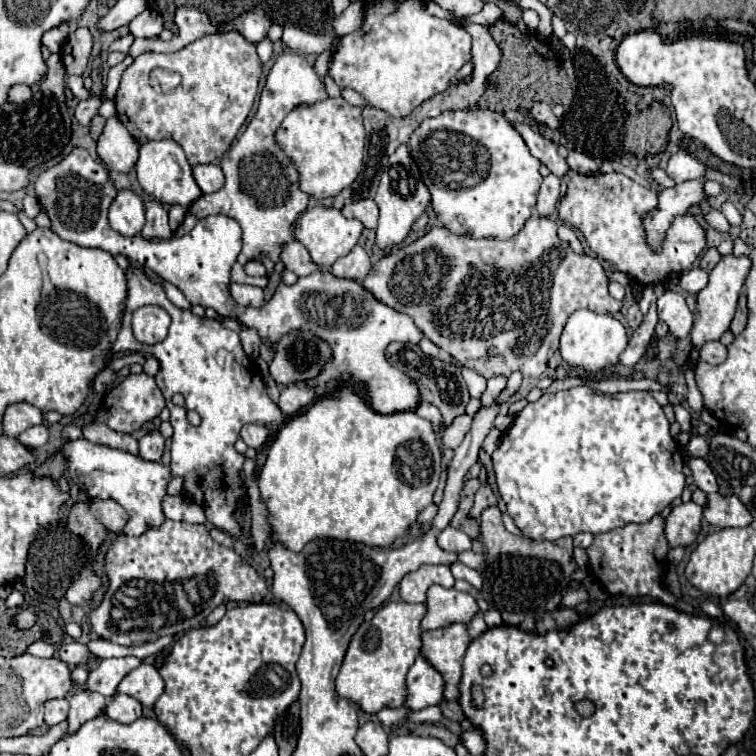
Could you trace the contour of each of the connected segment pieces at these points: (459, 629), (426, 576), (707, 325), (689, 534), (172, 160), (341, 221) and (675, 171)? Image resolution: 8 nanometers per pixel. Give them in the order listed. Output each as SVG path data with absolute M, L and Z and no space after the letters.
M452 623L444 629L432 629L422 633L420 655L444 677L444 699L458 701L460 677L464 653L470 645L468 625Z
M420 565L420 569L404 575L400 581L400 597L406 603L424 603L430 585L452 587L454 577L448 565Z
M722 257L720 263L710 271L710 281L708 285L698 293L696 299L696 309L694 309L694 327L690 331L690 339L692 339L692 349L690 349L690 359L694 361L694 367L698 363L698 353L700 347L708 341L718 341L722 337L724 331L728 331L730 321L734 317L736 311L736 303L738 303L738 295L740 289L744 285L744 279L748 275L750 269L750 259L748 257Z
M694 501L672 507L664 525L664 535L668 539L668 545L690 547L700 533L700 523L702 523L702 507L696 505Z
M168 139L168 141L142 143L140 159L136 163L136 173L138 173L138 181L140 181L142 189L164 205L182 205L188 209L202 195L200 187L196 185L196 181L192 177L192 167L188 165L186 155L184 155L182 147L176 145L176 141Z
M314 207L308 209L296 223L294 227L294 237L308 249L312 261L316 261L322 269L330 269L336 259L348 255L352 247L358 243L362 225L356 219L346 219L338 209L332 207Z
M680 149L676 155L672 155L670 161L668 161L668 167L666 167L666 173L676 183L690 181L690 179L702 179L706 171L708 171L708 167L684 149Z

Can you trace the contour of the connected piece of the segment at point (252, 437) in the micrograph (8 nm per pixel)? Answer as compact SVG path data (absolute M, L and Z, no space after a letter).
M244 425L240 431L240 437L248 447L258 449L268 439L268 433L270 431L264 425Z

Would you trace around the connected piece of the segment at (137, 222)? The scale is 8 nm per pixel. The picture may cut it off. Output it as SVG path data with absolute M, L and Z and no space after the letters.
M118 191L116 199L110 205L110 227L124 235L134 237L140 235L144 227L144 203L142 199L132 191Z

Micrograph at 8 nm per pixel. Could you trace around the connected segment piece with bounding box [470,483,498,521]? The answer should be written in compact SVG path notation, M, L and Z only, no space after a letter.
M486 483L484 487L480 487L480 491L476 493L476 497L474 497L474 505L472 505L472 509L470 509L470 517L472 519L480 519L480 513L486 509L486 507L492 507L492 505L496 505L496 495L494 495L494 491L490 489L490 485Z

